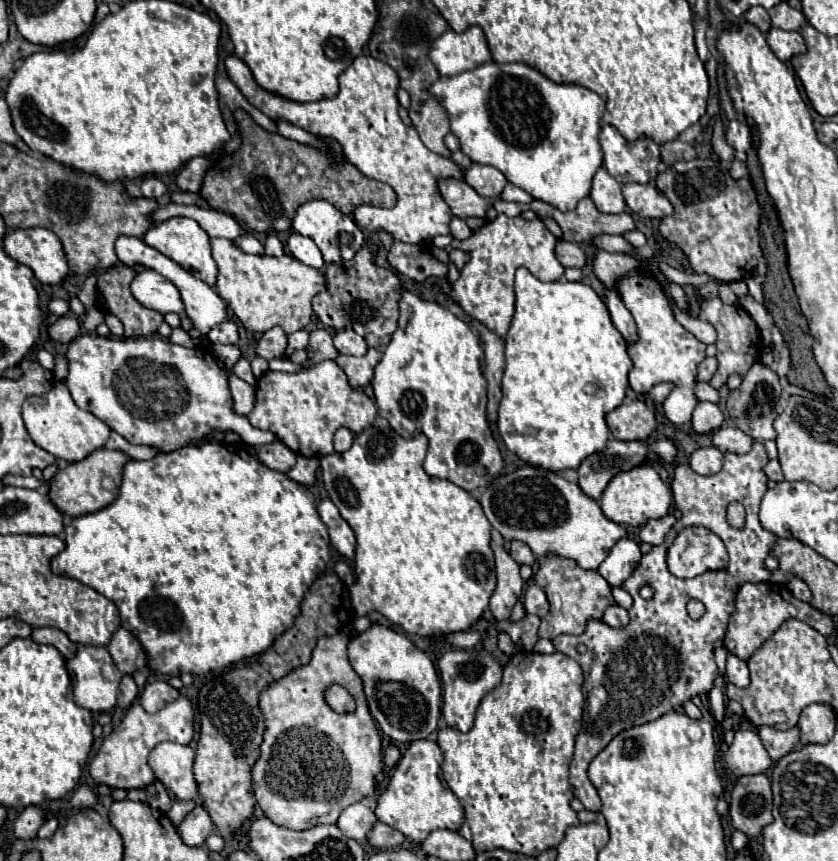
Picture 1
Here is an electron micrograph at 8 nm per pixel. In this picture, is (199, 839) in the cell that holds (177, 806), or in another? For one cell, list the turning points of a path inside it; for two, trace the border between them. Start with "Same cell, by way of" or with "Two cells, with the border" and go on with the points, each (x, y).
Two cells, with the border (176, 826), (178, 826), (186, 818), (186, 815), (188, 815), (188, 813), (191, 813), (195, 809), (198, 801)

